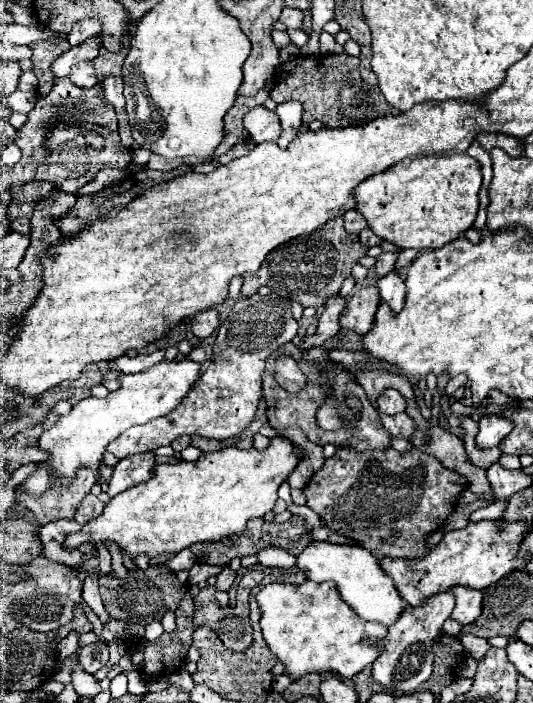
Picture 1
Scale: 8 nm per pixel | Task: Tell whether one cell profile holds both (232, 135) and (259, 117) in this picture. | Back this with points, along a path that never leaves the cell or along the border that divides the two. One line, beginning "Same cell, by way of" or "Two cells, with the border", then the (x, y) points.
Two cells, with the border (247, 113), (244, 116), (243, 123), (246, 127), (246, 130), (248, 131), (249, 139)

